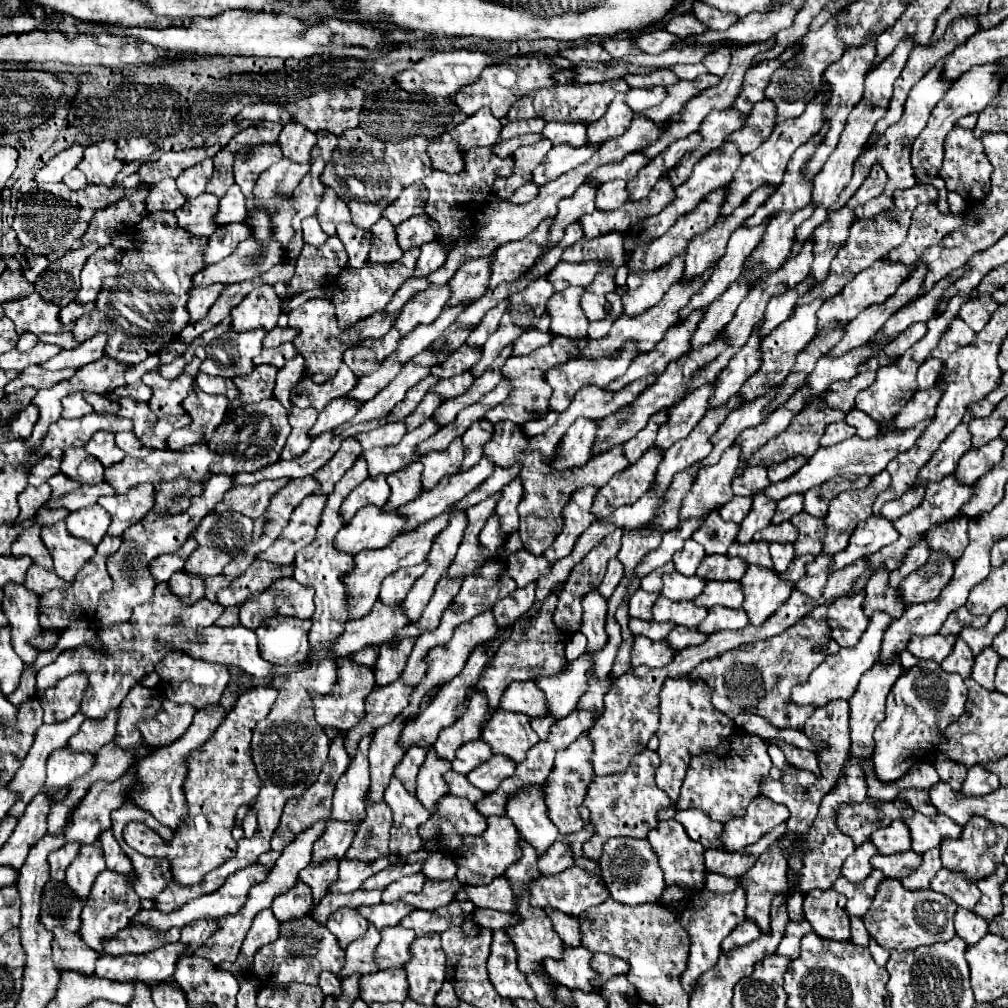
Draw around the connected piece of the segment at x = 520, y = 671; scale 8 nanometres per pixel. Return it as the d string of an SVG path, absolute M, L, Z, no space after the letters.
M552 593L552 597L544 601L544 609L540 609L536 621L518 621L512 635L498 647L488 667L484 669L480 681L476 683L476 691L486 695L490 709L488 715L500 709L502 693L508 689L510 683L534 681L540 675L558 675L566 669L566 657L564 657L566 635L560 629L556 629L556 625L552 625L552 609L556 607L556 597L558 593Z

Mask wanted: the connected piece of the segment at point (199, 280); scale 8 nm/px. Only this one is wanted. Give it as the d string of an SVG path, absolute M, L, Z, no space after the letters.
M250 215L244 221L250 227L250 235L236 247L236 251L216 265L208 265L194 275L196 285L212 285L212 283L238 283L246 279L260 277L280 261L284 261L282 245L274 237L274 225L270 223L270 237L260 243L254 237L254 227L250 223Z

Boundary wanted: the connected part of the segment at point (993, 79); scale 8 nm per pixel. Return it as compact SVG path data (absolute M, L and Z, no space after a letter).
M998 63L996 65L982 65L978 69L970 69L968 73L964 73L964 77L960 77L948 89L948 93L940 99L940 103L934 107L934 111L932 111L932 115L928 119L926 129L914 141L914 147L912 147L912 169L914 169L916 183L930 183L930 185L934 185L938 189L936 207L944 215L950 215L950 207L948 207L948 201L946 201L946 193L948 191L944 187L944 181L938 177L938 169L942 165L942 155L944 155L944 147L942 145L944 145L946 133L954 127L954 123L960 117L970 115L970 113L980 113L996 97L998 89L1000 89L1000 79L996 77L996 69L998 69Z

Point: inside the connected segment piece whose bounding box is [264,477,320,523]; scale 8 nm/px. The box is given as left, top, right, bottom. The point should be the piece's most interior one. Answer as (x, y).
(284, 500)

